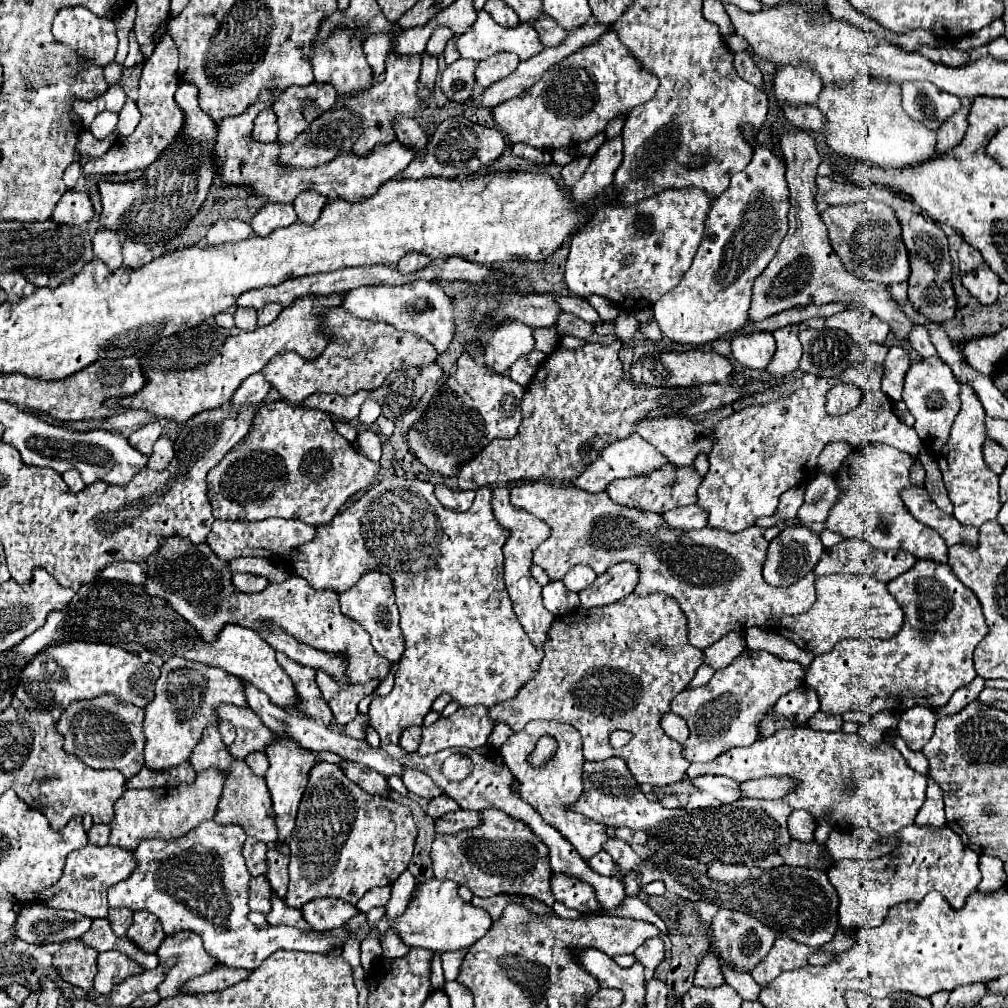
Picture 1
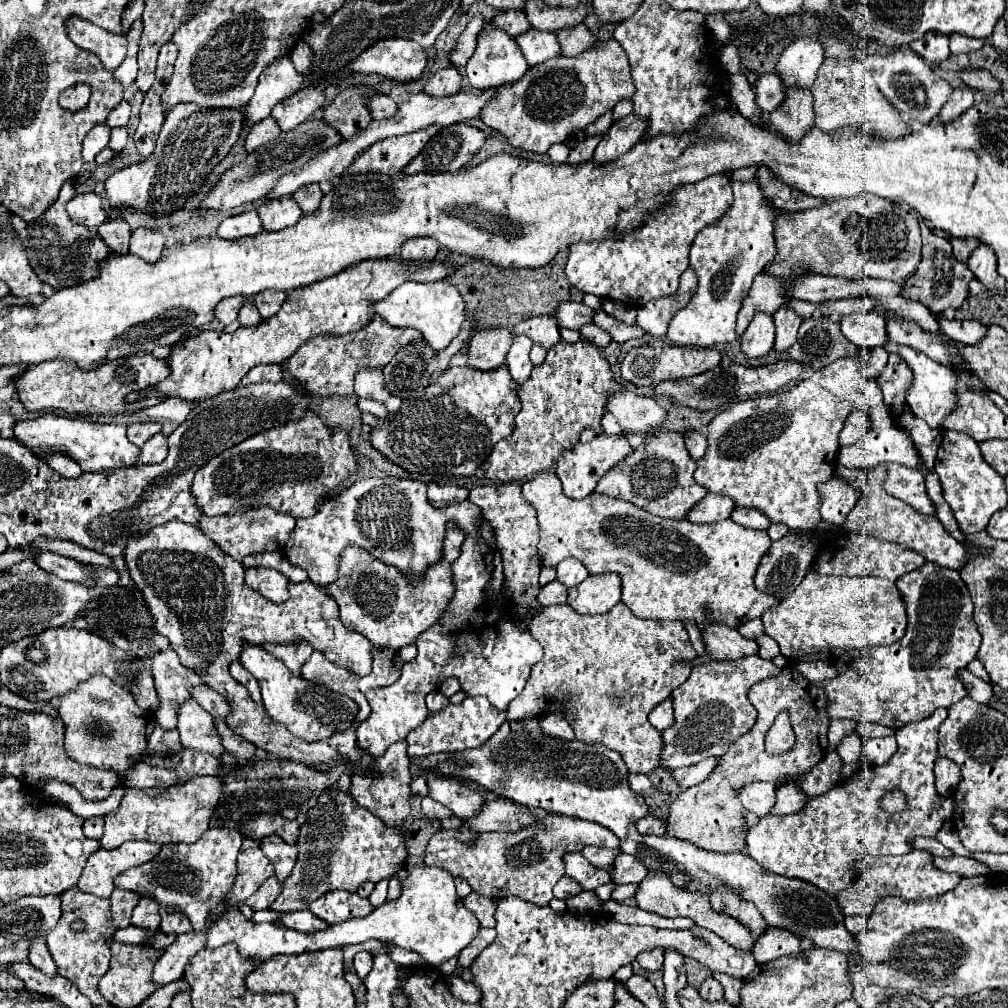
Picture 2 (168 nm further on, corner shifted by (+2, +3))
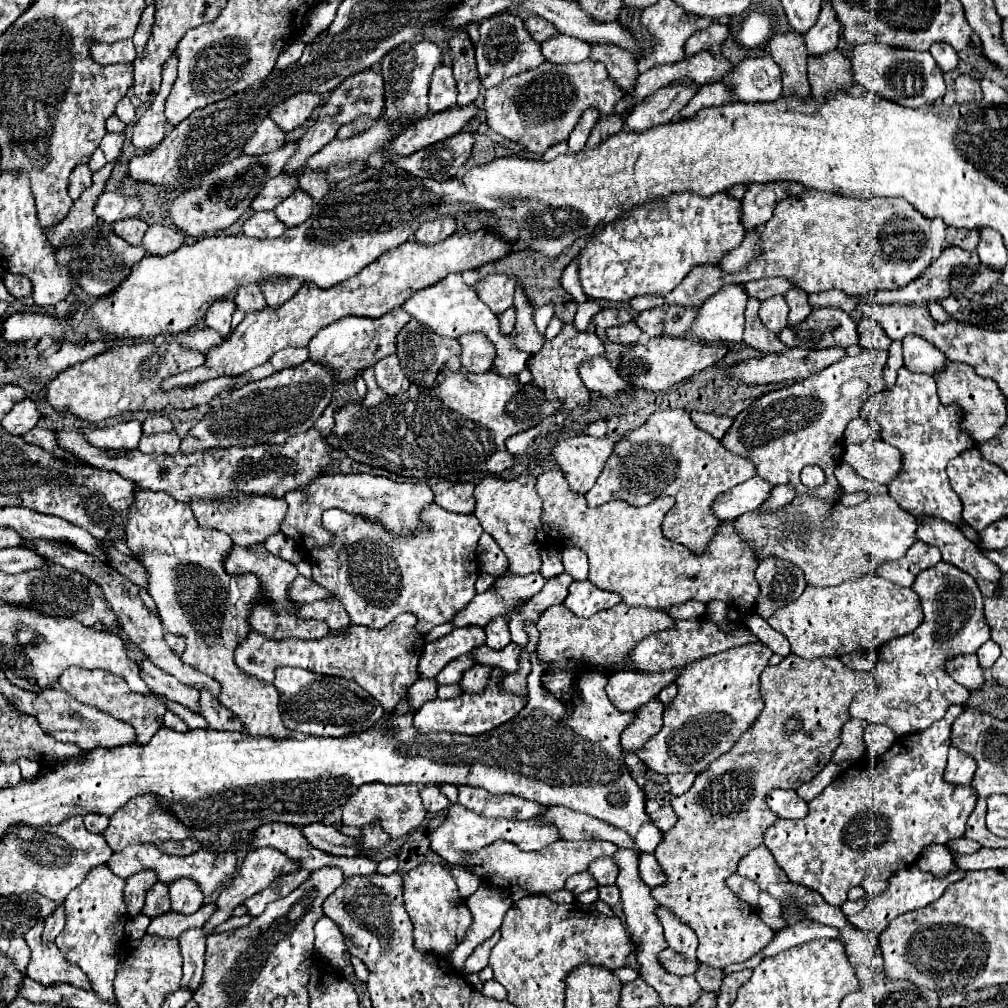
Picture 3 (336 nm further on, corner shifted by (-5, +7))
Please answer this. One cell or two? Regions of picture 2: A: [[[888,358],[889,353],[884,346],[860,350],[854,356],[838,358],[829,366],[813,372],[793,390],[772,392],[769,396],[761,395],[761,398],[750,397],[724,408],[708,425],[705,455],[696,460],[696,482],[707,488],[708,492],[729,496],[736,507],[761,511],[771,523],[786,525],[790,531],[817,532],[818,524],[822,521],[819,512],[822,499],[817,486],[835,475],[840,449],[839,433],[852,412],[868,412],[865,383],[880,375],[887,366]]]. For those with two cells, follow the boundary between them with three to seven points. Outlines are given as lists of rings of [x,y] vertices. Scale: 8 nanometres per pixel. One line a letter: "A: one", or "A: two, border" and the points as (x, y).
A: one

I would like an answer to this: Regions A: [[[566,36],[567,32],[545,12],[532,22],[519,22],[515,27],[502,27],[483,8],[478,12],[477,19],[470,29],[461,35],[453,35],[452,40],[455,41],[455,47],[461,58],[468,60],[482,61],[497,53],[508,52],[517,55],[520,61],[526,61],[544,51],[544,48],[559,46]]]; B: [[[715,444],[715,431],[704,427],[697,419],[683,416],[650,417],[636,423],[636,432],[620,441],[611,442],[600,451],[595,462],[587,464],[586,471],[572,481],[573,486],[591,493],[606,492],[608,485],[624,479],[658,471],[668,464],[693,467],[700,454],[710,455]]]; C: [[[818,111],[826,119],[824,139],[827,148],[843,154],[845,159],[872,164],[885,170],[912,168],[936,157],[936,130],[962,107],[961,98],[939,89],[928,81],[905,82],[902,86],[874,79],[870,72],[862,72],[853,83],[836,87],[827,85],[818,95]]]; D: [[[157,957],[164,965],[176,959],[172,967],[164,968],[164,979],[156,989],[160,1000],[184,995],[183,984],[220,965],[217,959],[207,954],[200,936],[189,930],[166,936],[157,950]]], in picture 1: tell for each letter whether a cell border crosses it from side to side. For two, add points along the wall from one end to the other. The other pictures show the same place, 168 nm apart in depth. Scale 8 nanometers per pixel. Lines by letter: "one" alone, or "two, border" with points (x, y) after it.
A: two, border (530, 22), (529, 24), (537, 33), (539, 42), (544, 47)
B: two, border (636, 431), (652, 445), (669, 462)
C: two, border (900, 86), (902, 108), (912, 118), (935, 130)
D: one

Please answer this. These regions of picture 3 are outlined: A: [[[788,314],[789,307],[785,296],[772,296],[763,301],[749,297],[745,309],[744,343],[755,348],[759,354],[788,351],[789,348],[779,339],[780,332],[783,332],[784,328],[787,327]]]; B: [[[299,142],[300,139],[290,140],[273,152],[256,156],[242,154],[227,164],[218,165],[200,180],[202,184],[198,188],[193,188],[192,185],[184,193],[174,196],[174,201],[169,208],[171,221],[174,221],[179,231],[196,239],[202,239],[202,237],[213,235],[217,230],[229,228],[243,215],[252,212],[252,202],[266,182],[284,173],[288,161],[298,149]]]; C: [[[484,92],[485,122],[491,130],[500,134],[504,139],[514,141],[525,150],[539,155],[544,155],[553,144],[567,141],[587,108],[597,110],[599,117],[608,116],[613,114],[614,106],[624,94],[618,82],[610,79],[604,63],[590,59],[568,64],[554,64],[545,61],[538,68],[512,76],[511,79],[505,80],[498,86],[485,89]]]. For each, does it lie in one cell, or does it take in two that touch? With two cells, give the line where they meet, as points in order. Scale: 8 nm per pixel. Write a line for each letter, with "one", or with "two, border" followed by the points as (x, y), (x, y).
A: two, border (761, 301), (758, 308), (758, 319), (765, 327), (778, 335)
B: one
C: one

